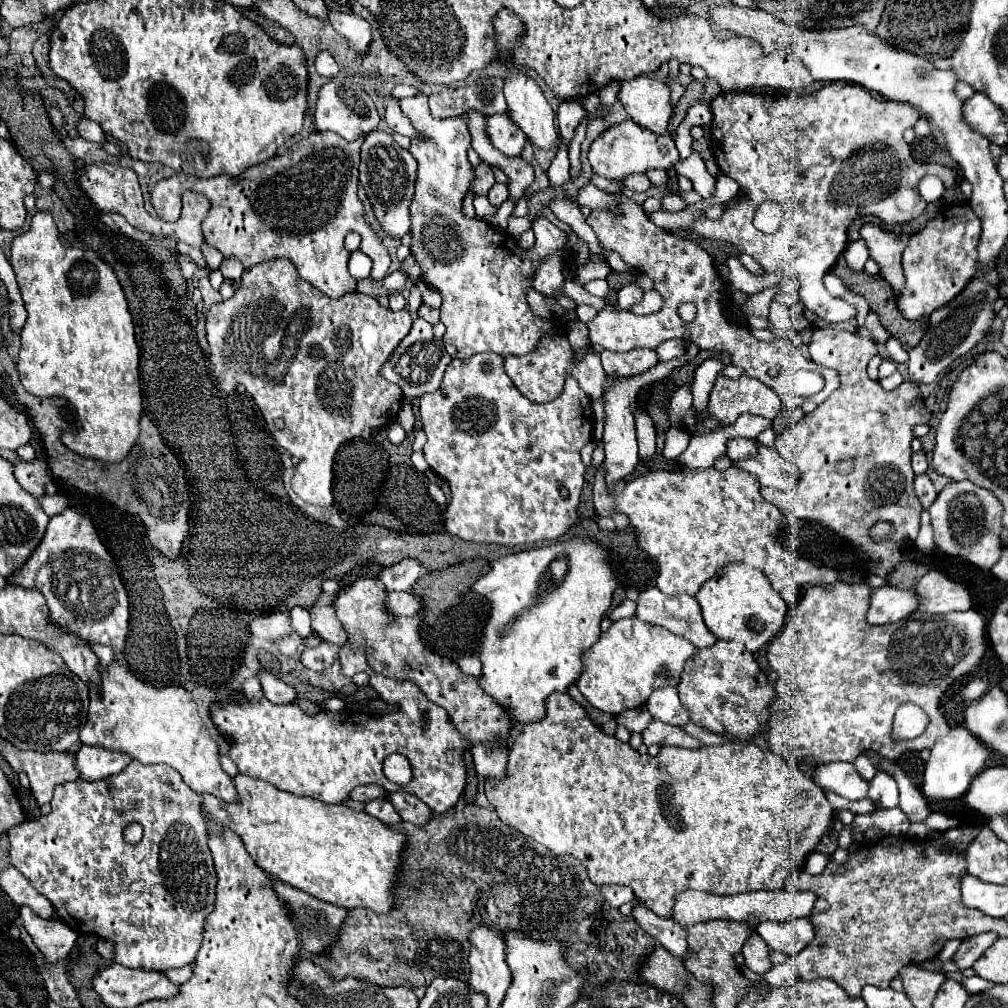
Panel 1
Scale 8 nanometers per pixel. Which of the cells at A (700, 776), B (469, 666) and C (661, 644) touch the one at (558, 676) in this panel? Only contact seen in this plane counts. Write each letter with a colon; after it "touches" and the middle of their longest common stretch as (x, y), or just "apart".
A: touches (520, 733)
B: touches (480, 662)
C: touches (584, 655)

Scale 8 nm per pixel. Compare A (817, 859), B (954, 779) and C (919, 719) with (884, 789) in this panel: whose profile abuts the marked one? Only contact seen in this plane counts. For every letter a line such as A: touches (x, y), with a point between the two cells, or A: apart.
A: apart
B: apart
C: apart

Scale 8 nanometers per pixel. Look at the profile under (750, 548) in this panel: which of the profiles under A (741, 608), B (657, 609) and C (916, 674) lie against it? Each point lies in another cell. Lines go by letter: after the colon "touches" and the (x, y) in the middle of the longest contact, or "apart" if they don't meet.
A: touches (754, 568)
B: touches (672, 594)
C: touches (811, 586)

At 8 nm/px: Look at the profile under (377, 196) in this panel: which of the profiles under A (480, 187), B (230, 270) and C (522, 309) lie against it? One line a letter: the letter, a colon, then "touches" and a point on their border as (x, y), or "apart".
A: apart
B: apart
C: touches (414, 187)

